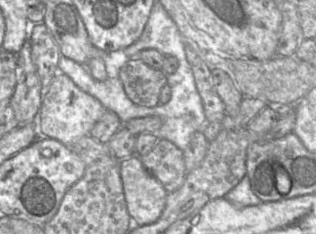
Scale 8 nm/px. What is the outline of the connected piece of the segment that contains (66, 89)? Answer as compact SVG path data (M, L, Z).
M58 72L50 85L44 89L39 111L39 131L43 136L69 146L78 139L88 136L105 110L97 98L81 90L66 74Z

